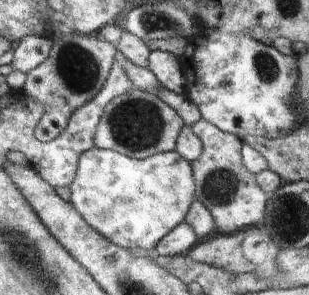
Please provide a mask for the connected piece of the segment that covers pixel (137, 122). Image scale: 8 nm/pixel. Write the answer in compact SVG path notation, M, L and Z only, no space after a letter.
M134 87L130 93L114 98L105 107L93 141L98 148L112 149L133 159L143 159L175 151L177 138L184 128L185 120L178 114L178 110L159 95Z

